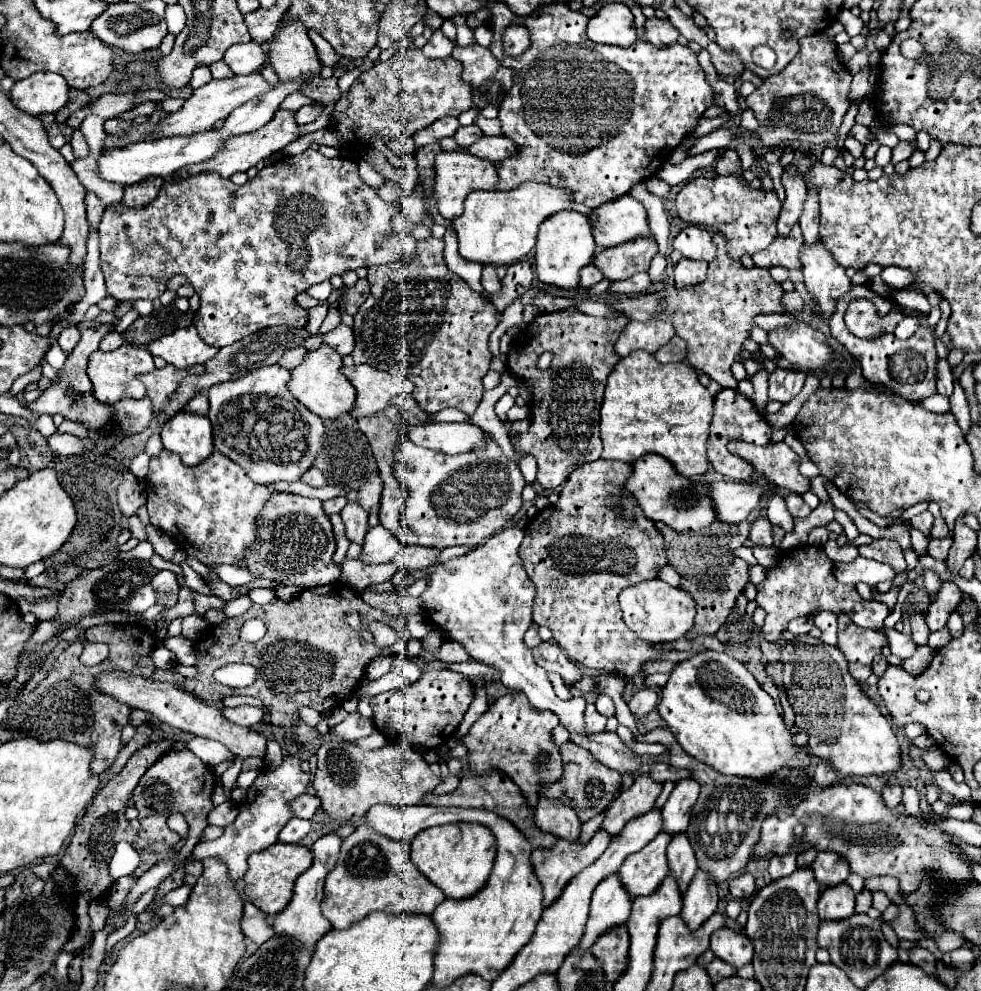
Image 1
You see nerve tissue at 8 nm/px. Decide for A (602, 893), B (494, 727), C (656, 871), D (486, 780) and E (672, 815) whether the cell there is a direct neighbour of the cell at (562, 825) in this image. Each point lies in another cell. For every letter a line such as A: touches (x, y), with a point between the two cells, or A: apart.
A: apart
B: touches (536, 802)
C: apart
D: touches (539, 827)
E: apart

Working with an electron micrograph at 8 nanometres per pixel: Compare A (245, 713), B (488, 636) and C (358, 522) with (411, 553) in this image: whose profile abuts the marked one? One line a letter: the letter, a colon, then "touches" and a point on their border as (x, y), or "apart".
A: apart
B: touches (422, 568)
C: apart

